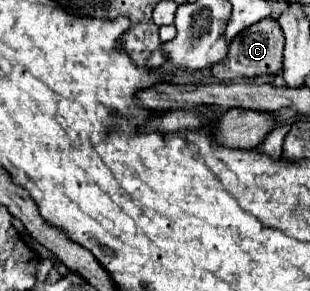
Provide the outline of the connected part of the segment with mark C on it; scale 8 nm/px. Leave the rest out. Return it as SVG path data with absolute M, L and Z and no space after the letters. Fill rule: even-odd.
M271 17L261 19L253 25L249 25L247 29L243 29L243 33L235 35L231 45L229 45L229 55L227 55L227 65L225 71L221 71L221 65L213 65L211 73L225 81L239 81L243 77L257 77L257 75L277 75L281 71L281 59L283 59L283 45L285 45L285 37L283 31L279 27L279 23Z

